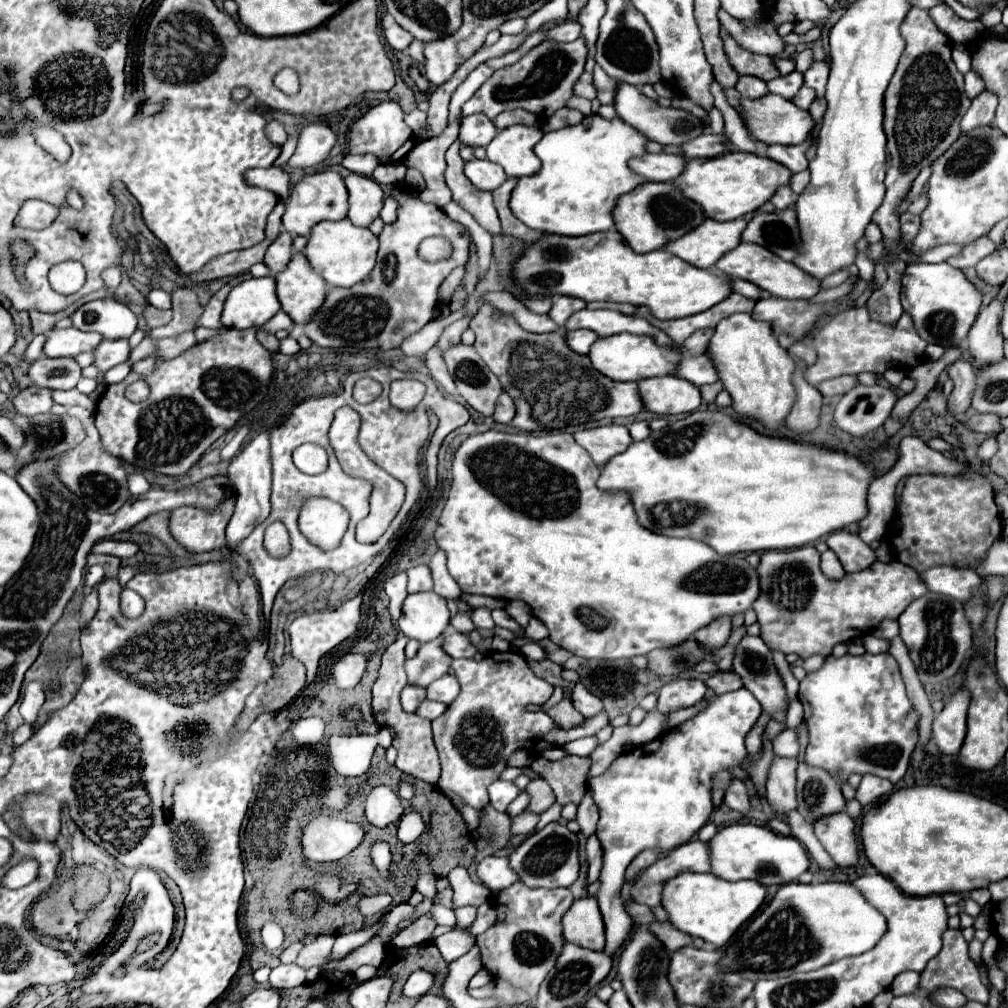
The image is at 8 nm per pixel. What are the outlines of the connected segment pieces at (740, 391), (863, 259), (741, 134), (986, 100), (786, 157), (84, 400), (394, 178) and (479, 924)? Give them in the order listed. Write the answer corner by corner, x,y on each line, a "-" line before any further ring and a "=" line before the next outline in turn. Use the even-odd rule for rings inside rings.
732,314
720,320
706,354
712,356
720,380
732,398
732,410
740,418
758,420
768,430
784,426
784,418
796,402
796,388
792,384
796,362
772,336
768,324
754,320
750,314
=
860,252
860,254
856,256
856,266
858,266
858,274
860,274
866,282
874,280
874,264
868,260
868,256
866,256
864,252
=
714,80
710,84
710,94
714,96
714,106
720,108
722,116
724,116
724,134
730,138
730,142
740,150
740,152
750,152
750,154
758,154
760,146
756,140
752,140
752,136
748,134
748,130
744,128
738,112
726,102
726,96
722,92
722,86
=
982,92
978,94
974,100
972,100
972,106
968,108
968,112
964,114
962,118
962,134
966,134
968,130
972,132
974,128
982,128
986,124
992,122
994,118
994,110
996,110
996,104
998,104
998,98
990,92
=
810,132
810,136
802,144
798,144
798,146
768,146
768,158
784,164
794,174
802,172
802,170
808,168
806,150
810,148
812,142
814,142
814,132
=
76,388
74,390
54,390
52,392
52,398
56,404
62,404
62,406
84,406
84,408
94,408
92,400
84,394
80,394
=
400,162
400,164
380,164
372,178
378,182
378,184
386,184
386,186
394,186
398,182
404,182
404,174
406,174
406,166
=
484,902
484,904
478,908
478,916
476,916
474,924
472,924
466,932
472,934
472,936
478,936
478,934
482,934
484,930
488,930
494,922
496,922
496,912
494,912
494,908
492,908
488,902

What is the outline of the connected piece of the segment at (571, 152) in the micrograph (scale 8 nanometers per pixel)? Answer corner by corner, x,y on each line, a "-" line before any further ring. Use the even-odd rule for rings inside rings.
600,114
586,116
576,126
566,126
560,130
544,132
542,140
534,146
536,156
542,160
542,168
538,174
520,178
510,200
510,208
516,218
520,218
528,228
546,232
546,234
560,234
560,236
586,236
594,232
606,232
614,228
612,210
622,194
632,192
636,186
646,182
642,176
632,172
628,166
630,158
646,154
646,142
634,126
626,124
620,118
604,120

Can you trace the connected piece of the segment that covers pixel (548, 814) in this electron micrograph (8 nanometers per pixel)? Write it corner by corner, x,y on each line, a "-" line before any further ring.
554,804
552,808
548,808
548,810
542,814
542,818
540,818
540,822
538,822
536,830
544,828
548,822
554,822
554,820
558,820
558,818
560,818
560,810
562,810
562,806
560,806
560,804

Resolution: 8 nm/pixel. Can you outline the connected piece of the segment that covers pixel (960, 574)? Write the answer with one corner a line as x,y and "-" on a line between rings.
934,566
920,572
922,582
930,592
952,596
960,602
970,600
972,588
976,588
982,578
972,570
956,570
950,566

